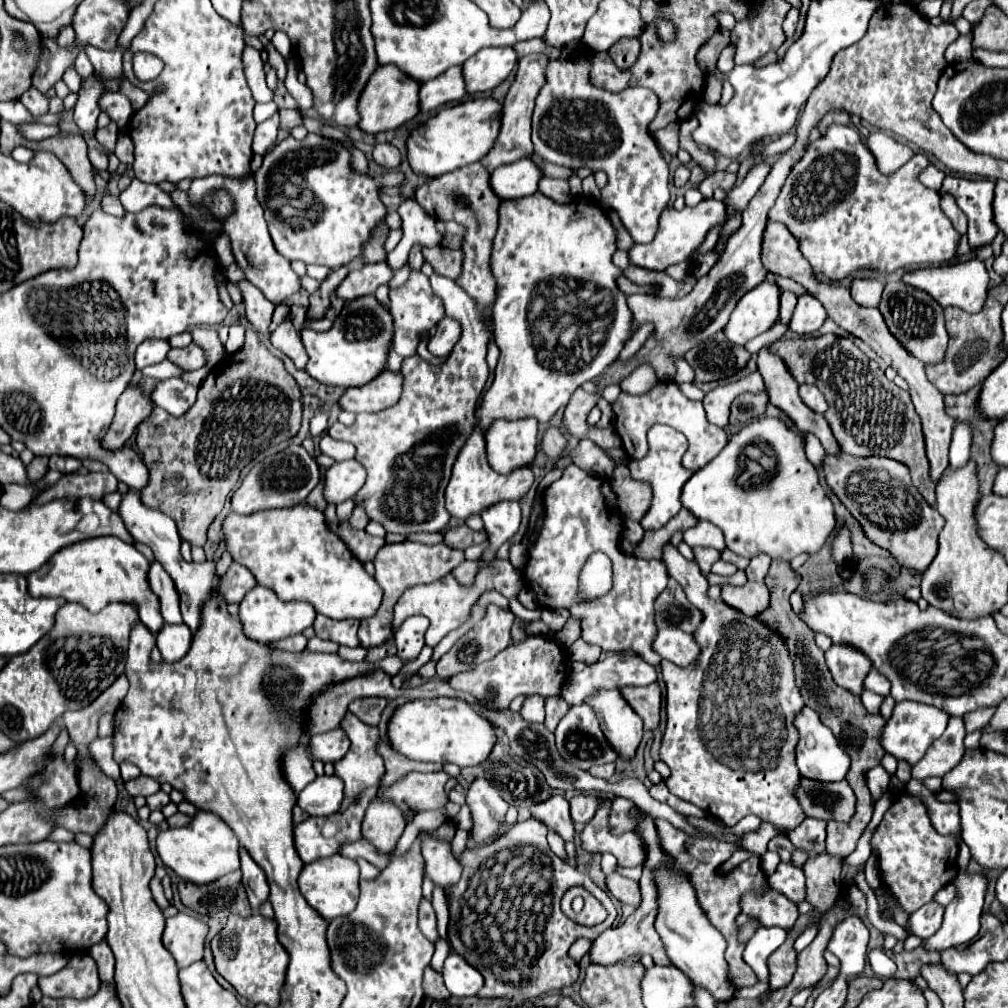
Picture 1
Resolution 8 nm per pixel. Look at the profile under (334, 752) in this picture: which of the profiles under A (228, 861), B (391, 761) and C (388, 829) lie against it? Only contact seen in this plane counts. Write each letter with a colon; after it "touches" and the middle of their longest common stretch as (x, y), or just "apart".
A: apart
B: apart
C: apart

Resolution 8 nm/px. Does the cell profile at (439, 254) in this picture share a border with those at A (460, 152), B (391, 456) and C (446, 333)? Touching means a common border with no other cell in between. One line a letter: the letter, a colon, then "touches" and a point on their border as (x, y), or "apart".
A: apart
B: touches (446, 276)
C: apart

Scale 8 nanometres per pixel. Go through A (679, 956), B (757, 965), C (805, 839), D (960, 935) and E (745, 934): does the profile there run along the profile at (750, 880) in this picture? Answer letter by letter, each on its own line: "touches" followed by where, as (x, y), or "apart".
A: touches (697, 902)
B: touches (748, 965)
C: apart
D: apart
E: touches (737, 938)

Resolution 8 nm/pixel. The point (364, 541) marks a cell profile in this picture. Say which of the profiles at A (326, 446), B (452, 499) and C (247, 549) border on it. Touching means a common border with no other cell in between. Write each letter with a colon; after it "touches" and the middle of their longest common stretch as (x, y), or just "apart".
A: apart
B: apart
C: touches (341, 539)

